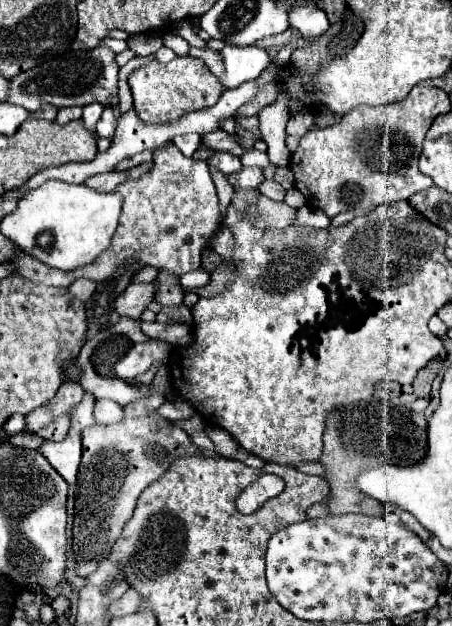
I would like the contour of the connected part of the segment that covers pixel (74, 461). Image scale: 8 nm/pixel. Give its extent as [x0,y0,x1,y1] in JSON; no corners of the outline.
[39,416,87,484]

